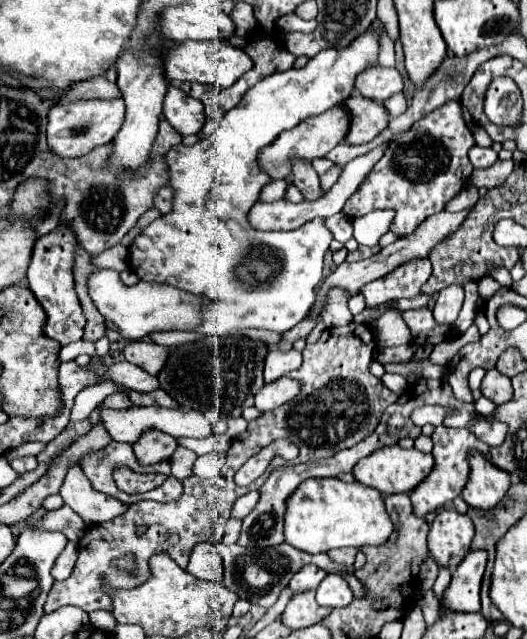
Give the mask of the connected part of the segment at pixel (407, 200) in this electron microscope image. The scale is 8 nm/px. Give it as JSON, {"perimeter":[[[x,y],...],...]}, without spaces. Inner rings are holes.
{"perimeter":[[[449,100],[387,144],[381,160],[373,166],[355,194],[345,202],[343,212],[349,218],[359,218],[373,210],[395,208],[397,214],[389,230],[399,238],[413,234],[425,218],[445,210],[447,202],[463,190],[473,172],[473,166],[467,158],[467,152],[473,146],[475,138],[465,126],[461,102]]]}

